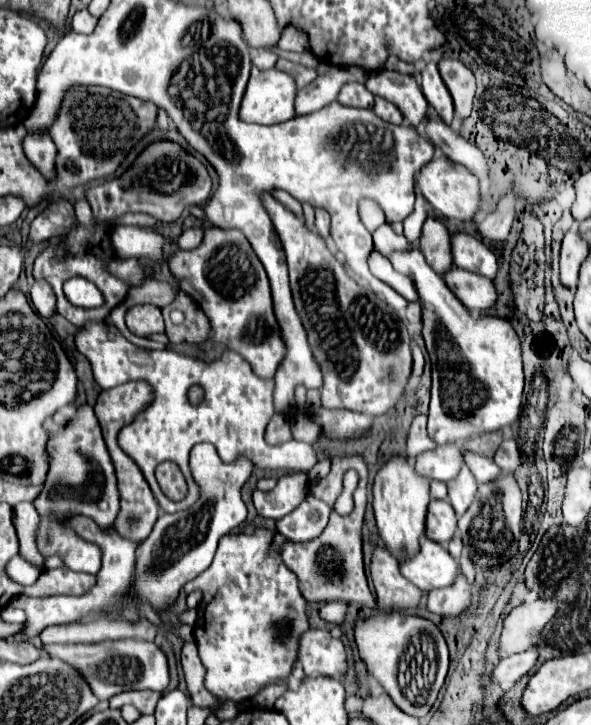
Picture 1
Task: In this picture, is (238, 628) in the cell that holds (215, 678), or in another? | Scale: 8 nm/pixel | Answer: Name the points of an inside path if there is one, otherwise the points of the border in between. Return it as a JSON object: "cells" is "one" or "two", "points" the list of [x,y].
{"cells":"one","points":[[225,651]]}

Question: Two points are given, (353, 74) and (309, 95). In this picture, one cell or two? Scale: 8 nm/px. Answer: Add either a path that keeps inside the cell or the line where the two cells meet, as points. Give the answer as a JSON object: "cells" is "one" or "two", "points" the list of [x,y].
{"cells":"one","points":[[317,93]]}

